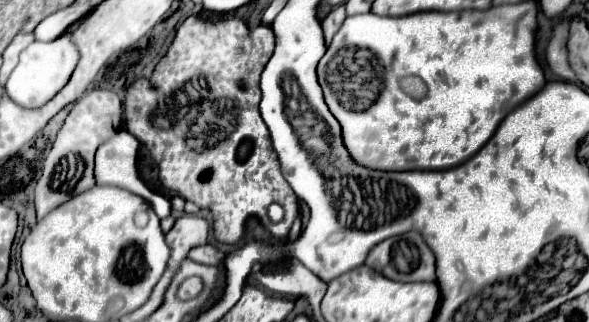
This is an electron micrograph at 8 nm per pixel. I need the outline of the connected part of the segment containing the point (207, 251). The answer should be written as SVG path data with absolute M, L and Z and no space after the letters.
M202 245L202 247L194 247L194 251L190 251L190 259L196 263L204 263L204 265L218 265L224 259L224 253L220 253L212 245Z

